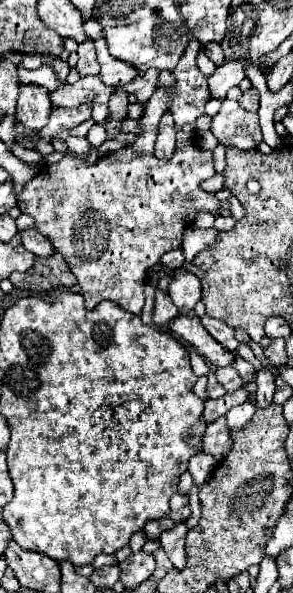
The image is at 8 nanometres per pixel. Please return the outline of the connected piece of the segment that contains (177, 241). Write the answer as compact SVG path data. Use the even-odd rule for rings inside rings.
M191 41L175 69L171 69L175 77L175 85L169 89L157 89L153 97L145 105L145 115L139 119L141 133L131 147L119 149L119 155L105 155L95 165L77 161L75 157L65 157L55 165L43 167L43 171L31 179L21 195L19 209L27 213L35 221L35 229L53 241L55 249L65 257L71 273L77 277L77 285L85 297L85 307L95 309L101 301L113 301L121 309L141 315L145 303L144 285L149 270L161 259L163 253L181 247L183 231L195 221L199 211L209 211L217 215L219 201L213 193L205 193L199 189L199 183L213 177L213 153L203 151L193 143L195 121L203 115L205 103L211 99L207 79L197 67L197 53L201 51L199 41ZM165 111L171 111L175 117L177 129L177 149L169 161L161 161L155 157L153 147L157 139L157 125Z

